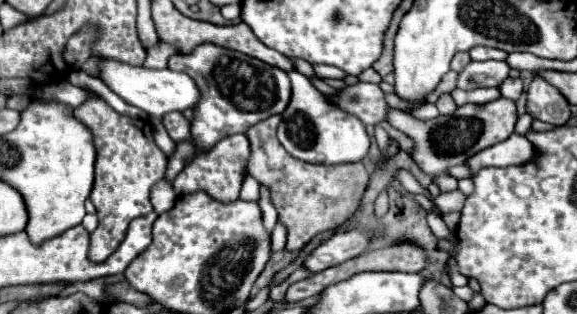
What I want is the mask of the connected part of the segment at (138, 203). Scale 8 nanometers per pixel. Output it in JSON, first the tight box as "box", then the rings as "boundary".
{"box":[73,89,167,263],"boundary":[[[91,89],[83,91],[89,95],[81,107],[73,111],[75,119],[79,119],[83,125],[87,125],[93,133],[93,145],[97,151],[95,161],[95,185],[91,191],[91,201],[97,209],[99,225],[91,233],[91,245],[89,245],[89,259],[93,263],[103,263],[125,239],[127,225],[141,215],[147,215],[153,211],[151,205],[151,187],[163,179],[167,157],[165,153],[155,145],[153,141],[153,127],[149,123],[133,121],[129,117],[119,115],[109,107],[109,103],[93,93]]]}

